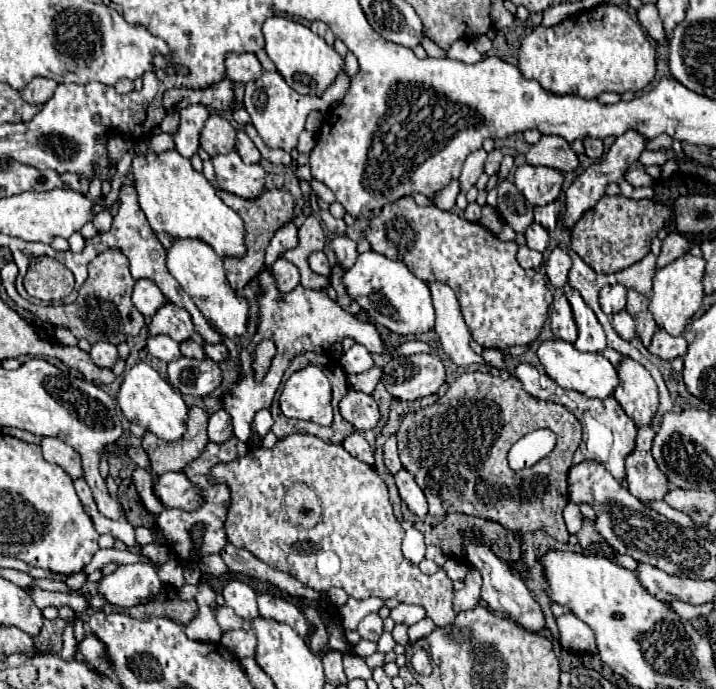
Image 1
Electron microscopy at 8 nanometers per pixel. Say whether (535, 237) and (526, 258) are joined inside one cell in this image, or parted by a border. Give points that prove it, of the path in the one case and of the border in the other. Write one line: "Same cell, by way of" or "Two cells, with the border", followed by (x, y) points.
Two cells, with the border (526, 245), (528, 245), (528, 248), (531, 248), (532, 250), (537, 250), (538, 252), (545, 254)

